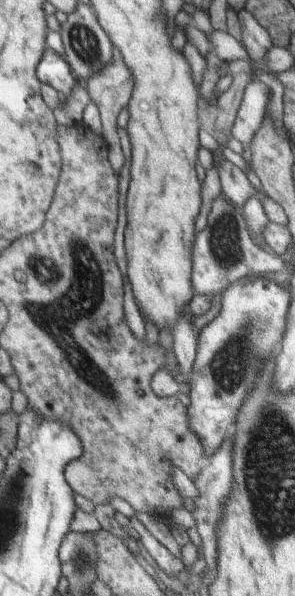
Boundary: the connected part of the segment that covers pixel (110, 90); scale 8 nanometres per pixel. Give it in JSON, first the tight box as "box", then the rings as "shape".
{"box":[84,46,134,176],"shape":[[[113,46],[111,60],[106,64],[106,67],[99,69],[90,77],[87,77],[84,84],[87,87],[90,100],[93,101],[98,108],[102,126],[101,134],[103,134],[103,138],[106,140],[105,144],[111,146],[111,148],[109,148],[109,165],[113,168],[113,172],[119,176],[119,170],[121,170],[121,166],[123,165],[123,156],[121,154],[119,138],[115,131],[115,119],[117,118],[117,114],[119,114],[119,110],[128,104],[134,84],[133,80],[131,80],[129,70],[127,70],[127,66],[123,64],[121,54],[119,54],[119,50],[117,50],[115,46]]]}

